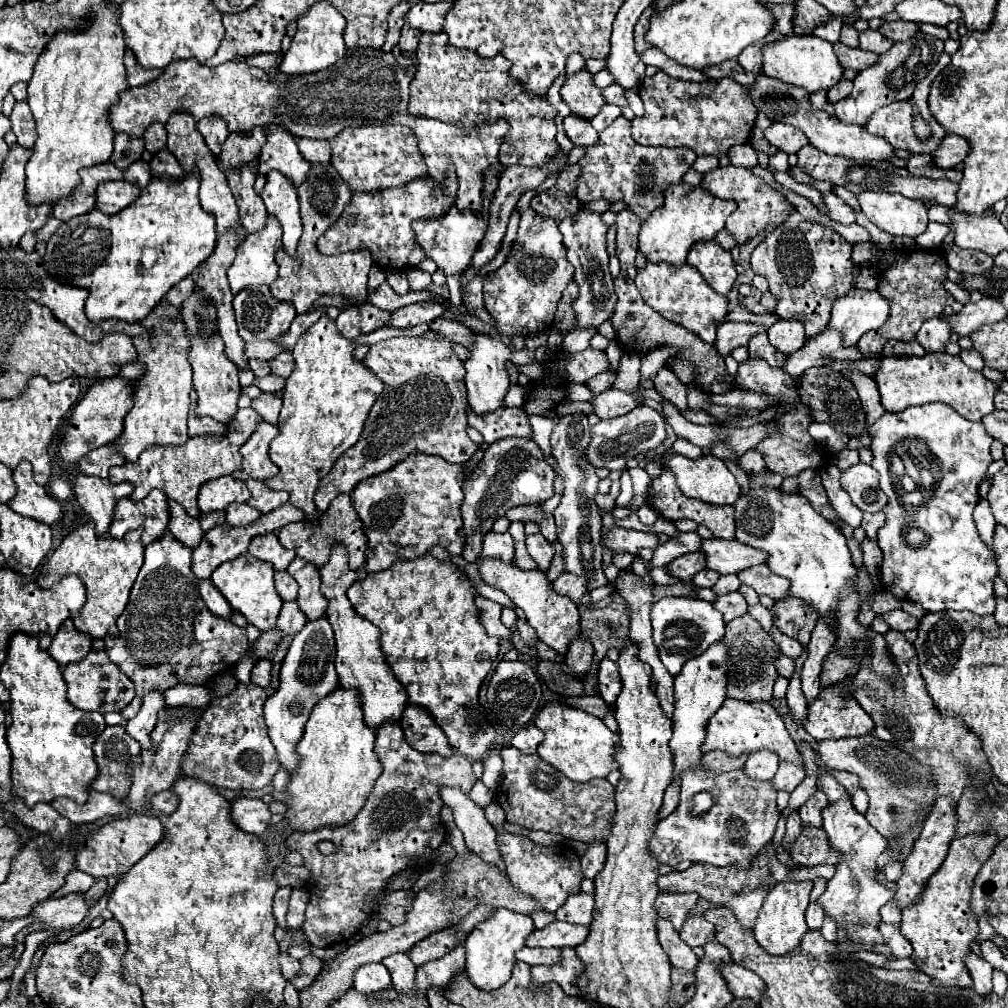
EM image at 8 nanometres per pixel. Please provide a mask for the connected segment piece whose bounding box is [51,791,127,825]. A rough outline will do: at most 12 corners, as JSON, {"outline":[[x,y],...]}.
{"outline":[[89,791],[79,805],[55,799],[51,805],[73,825],[127,813],[113,795]]}

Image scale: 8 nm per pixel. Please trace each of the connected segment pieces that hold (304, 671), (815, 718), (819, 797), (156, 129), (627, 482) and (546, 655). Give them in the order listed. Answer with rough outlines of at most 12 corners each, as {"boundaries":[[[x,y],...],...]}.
{"boundaries":[[[325,617],[293,637],[265,721],[279,763],[299,765],[313,705],[339,687]],[[821,691],[803,729],[817,741],[869,733],[873,719],[853,697]],[[817,791],[799,815],[805,825],[821,827],[821,811],[829,805],[823,791]],[[161,123],[145,131],[145,149],[155,153],[165,147],[167,131]],[[628,470],[621,475],[621,493],[617,505],[625,507],[633,499]],[[542,641],[535,646],[541,659],[563,663],[564,656]]]}

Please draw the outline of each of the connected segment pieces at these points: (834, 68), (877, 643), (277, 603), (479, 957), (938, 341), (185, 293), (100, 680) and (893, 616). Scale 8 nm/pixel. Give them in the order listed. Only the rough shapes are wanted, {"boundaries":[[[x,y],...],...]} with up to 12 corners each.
{"boundaries":[[[789,35],[763,47],[763,73],[805,91],[843,79],[833,45]],[[749,475],[737,541],[833,623],[835,649],[873,647],[901,685],[883,635],[861,627],[843,533],[803,495]],[[251,553],[211,581],[259,631],[275,629],[283,599],[273,565]],[[495,909],[465,941],[465,973],[483,991],[505,985],[533,919]],[[933,317],[917,331],[927,353],[945,351],[949,323]],[[185,277],[173,291],[169,299],[175,307],[181,307],[183,301],[193,293],[193,277]],[[91,651],[63,667],[69,703],[83,711],[123,711],[131,679]],[[901,609],[883,613],[891,629],[909,631],[919,625]]]}

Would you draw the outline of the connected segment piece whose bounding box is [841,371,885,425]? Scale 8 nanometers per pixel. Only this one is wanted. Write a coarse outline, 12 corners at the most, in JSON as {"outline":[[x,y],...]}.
{"outline":[[841,371],[857,389],[867,425],[885,411],[873,377]]}

